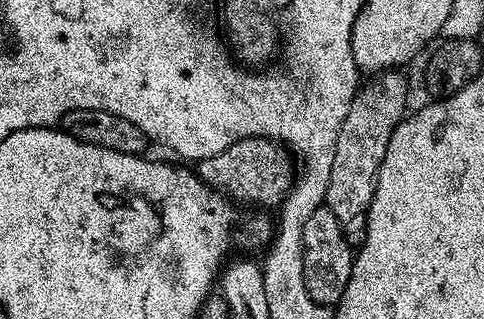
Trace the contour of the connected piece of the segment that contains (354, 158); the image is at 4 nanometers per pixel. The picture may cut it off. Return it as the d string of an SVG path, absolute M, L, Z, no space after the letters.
M391 69L370 77L369 83L366 86L364 83L351 100L351 108L337 133L335 164L331 164L325 205L335 212L335 220L339 220L343 236L354 248L360 247L365 238L369 205L375 196L377 173L383 164L387 144L391 144L393 129L407 114L405 97L409 94L409 82L401 74L404 73Z

